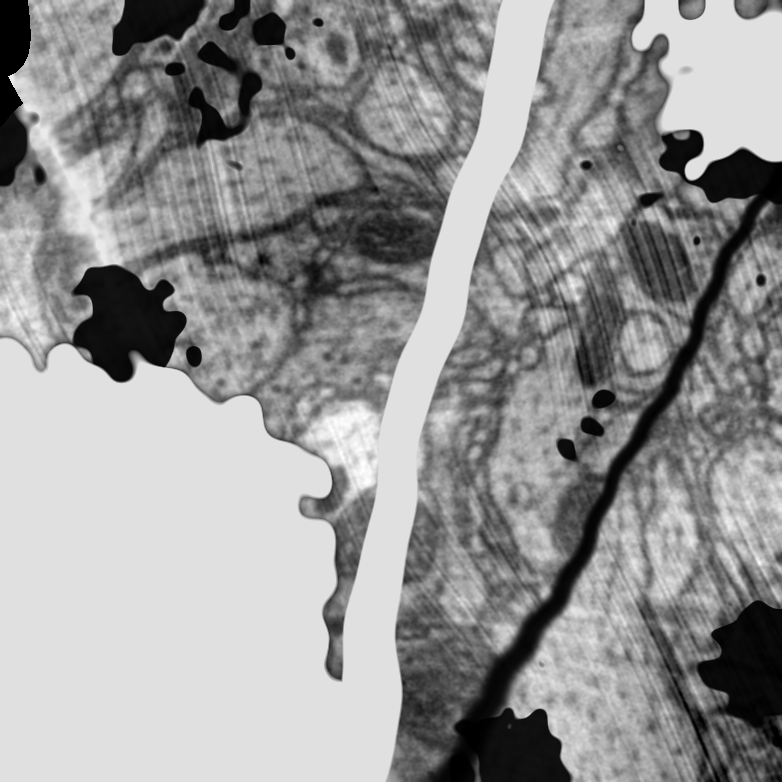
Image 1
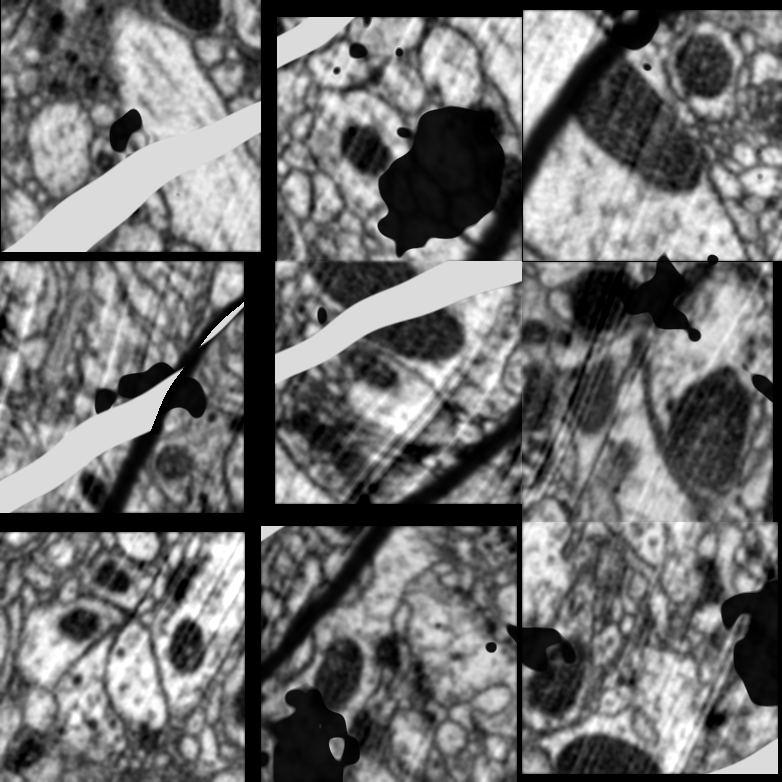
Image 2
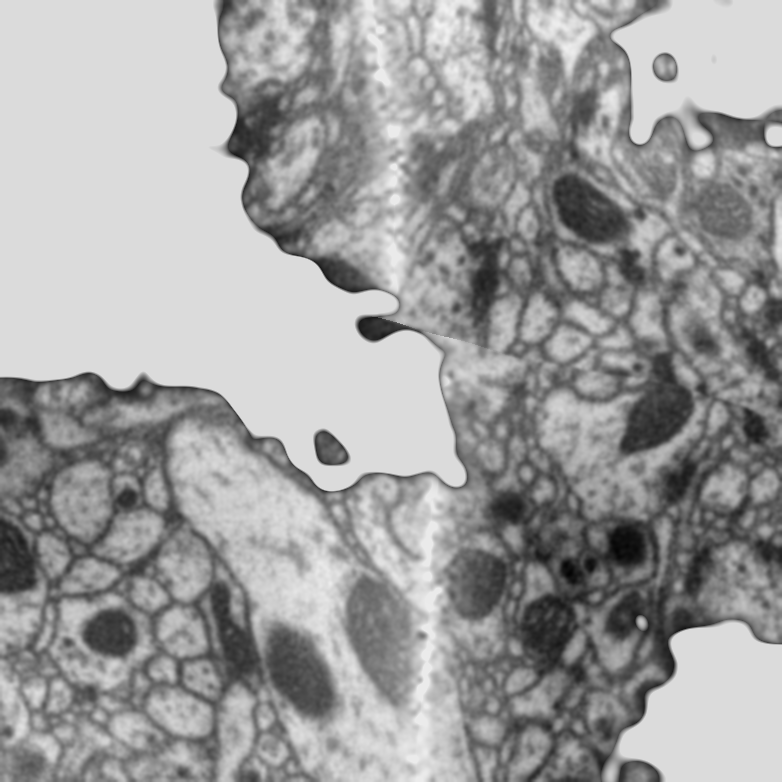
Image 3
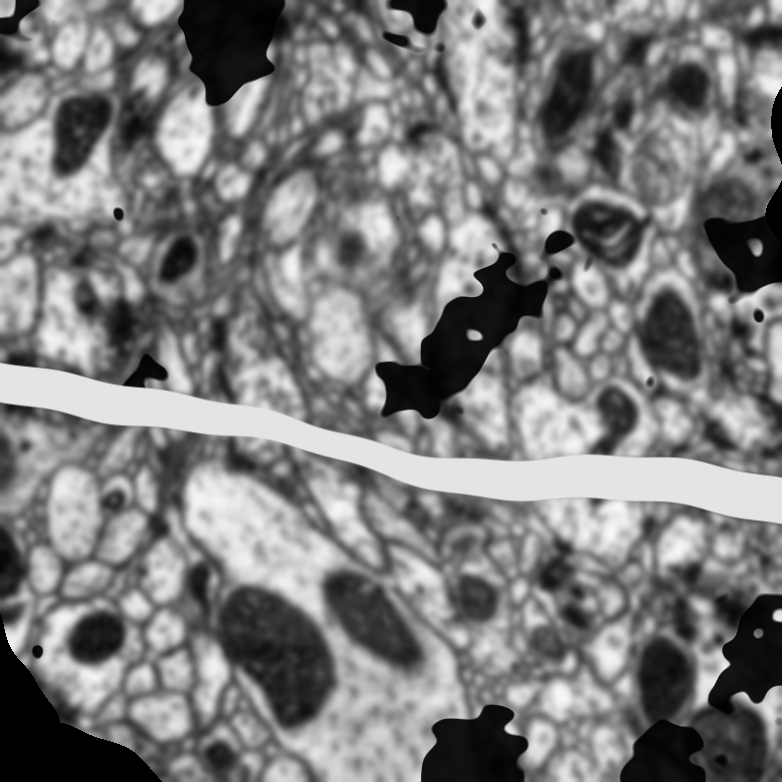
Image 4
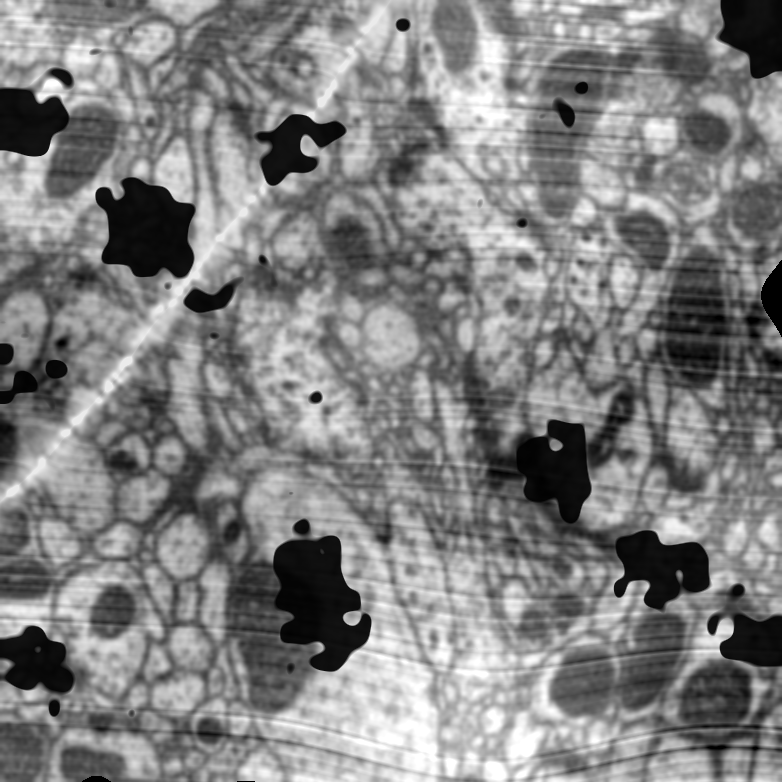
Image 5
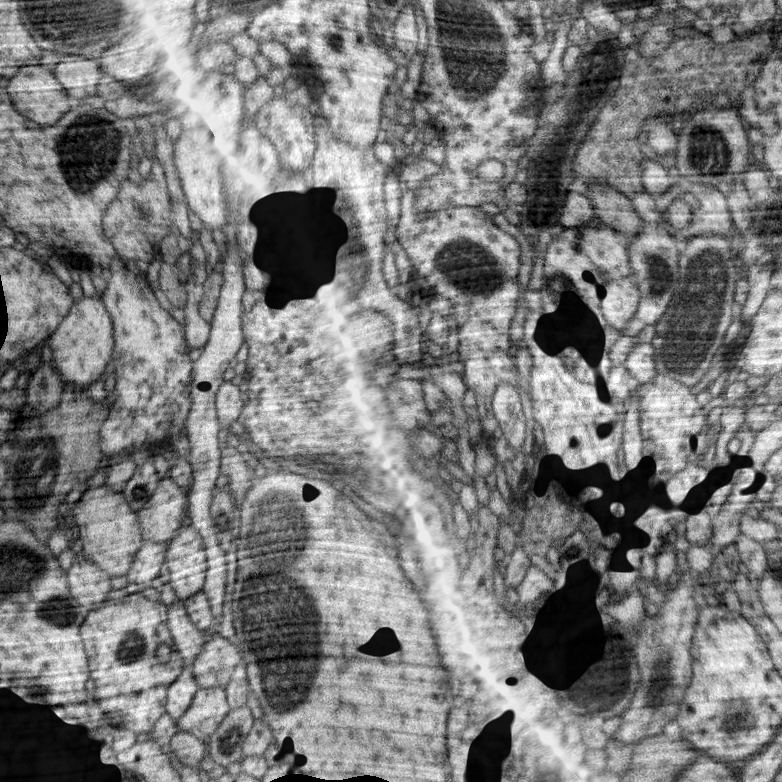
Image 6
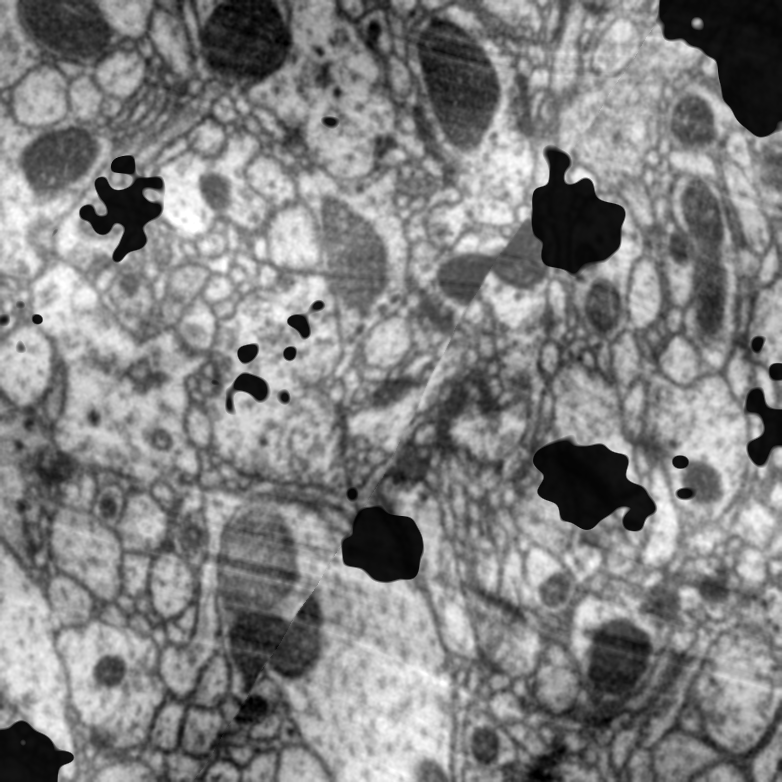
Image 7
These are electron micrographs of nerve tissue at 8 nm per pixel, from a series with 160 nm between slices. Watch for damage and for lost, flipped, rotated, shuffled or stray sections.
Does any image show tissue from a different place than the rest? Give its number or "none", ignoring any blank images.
1

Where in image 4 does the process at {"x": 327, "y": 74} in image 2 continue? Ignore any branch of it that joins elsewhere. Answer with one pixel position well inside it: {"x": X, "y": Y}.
{"x": 89, "y": 579}

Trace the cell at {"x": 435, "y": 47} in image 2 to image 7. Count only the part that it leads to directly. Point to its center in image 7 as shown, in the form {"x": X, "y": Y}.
{"x": 173, "y": 588}

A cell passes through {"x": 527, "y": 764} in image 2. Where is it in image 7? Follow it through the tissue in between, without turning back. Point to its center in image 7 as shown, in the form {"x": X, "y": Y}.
{"x": 295, "y": 247}

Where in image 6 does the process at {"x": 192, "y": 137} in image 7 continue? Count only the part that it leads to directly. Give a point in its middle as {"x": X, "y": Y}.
{"x": 224, "y": 101}

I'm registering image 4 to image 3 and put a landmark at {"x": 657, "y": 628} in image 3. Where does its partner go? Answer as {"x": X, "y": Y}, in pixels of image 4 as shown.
{"x": 635, "y": 668}

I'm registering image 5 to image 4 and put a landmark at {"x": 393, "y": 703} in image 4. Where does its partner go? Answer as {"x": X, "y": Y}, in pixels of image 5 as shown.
{"x": 357, "y": 708}

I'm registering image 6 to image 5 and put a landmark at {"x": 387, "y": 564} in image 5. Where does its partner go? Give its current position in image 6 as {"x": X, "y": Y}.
{"x": 399, "y": 567}

